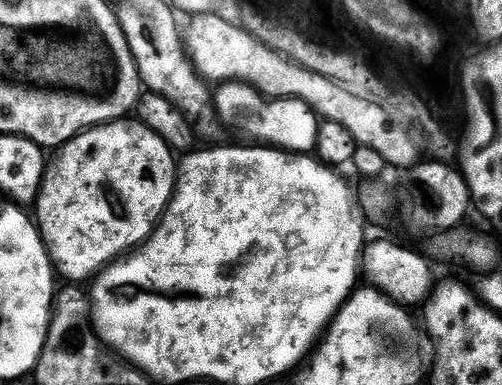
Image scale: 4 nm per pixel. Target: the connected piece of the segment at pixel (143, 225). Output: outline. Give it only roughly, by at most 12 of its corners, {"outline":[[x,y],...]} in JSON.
{"outline":[[140,121],[70,139],[37,226],[83,281],[151,238],[177,159]]}

